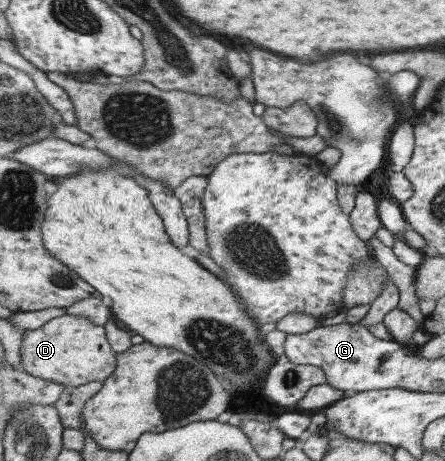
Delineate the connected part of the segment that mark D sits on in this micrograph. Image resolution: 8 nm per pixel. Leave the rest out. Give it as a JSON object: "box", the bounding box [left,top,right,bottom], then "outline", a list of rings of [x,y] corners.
{"box":[18,314,115,387],"outline":[[[65,314],[50,319],[40,328],[25,331],[18,351],[19,370],[70,387],[103,381],[115,367],[115,353],[106,340],[104,327],[92,323],[88,317]]]}

